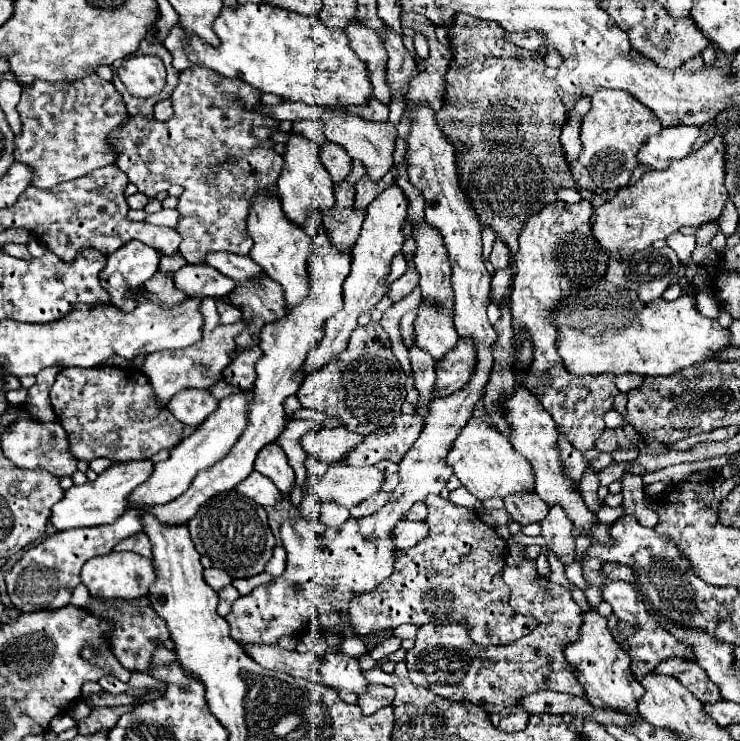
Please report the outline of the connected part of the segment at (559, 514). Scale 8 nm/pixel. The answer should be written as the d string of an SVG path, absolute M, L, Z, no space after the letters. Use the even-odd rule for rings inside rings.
M552 507L548 517L542 521L542 537L564 565L574 561L572 521L568 521L566 513L560 507Z

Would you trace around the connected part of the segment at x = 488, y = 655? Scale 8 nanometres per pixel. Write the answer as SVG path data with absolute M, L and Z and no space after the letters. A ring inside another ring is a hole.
M528 546L525 549L524 561L519 566L506 566L502 573L502 579L510 587L510 603L516 613L520 615L530 615L536 617L538 627L528 633L526 637L520 637L518 641L510 645L496 645L496 647L482 647L482 645L472 645L468 637L468 625L464 621L452 623L452 625L422 625L416 635L416 645L406 653L406 665L408 673L414 685L424 685L432 693L446 697L450 701L470 701L474 705L480 705L484 711L494 713L502 711L508 705L516 705L520 697L526 697L530 693L542 691L542 689L552 689L560 693L570 693L570 695L584 695L584 687L576 681L574 669L568 667L568 661L564 657L564 649L570 643L570 639L578 637L578 627L580 627L580 607L574 603L570 591L562 585L557 585L542 578L535 567L536 558L541 553L540 546Z

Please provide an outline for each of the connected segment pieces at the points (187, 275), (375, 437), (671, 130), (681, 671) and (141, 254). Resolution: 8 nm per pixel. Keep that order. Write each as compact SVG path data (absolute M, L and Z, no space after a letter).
M184 265L176 275L174 283L188 297L224 297L234 291L236 283L224 277L210 265Z
M398 415L390 425L380 427L378 431L370 433L362 445L356 445L348 457L340 465L376 465L382 459L390 459L394 463L402 461L402 455L410 449L410 439L416 439L424 421L416 415Z
M666 127L640 147L638 161L652 169L666 169L670 159L682 159L690 153L698 135L698 127Z
M670 657L670 659L664 659L654 671L676 677L702 703L716 703L722 699L720 687L708 679L704 669L700 669L696 661L684 661L680 657Z
M130 241L124 247L120 247L116 253L108 255L106 259L108 259L108 263L104 267L104 281L108 281L108 293L112 295L110 303L116 305L118 309L122 309L124 313L130 313L136 307L136 299L128 297L126 293L132 289L144 289L144 281L154 277L154 273L158 271L160 253L140 241Z

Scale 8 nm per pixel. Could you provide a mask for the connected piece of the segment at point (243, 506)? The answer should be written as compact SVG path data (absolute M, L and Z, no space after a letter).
M234 489L228 493L218 493L216 497L212 497L212 501L208 501L208 505L202 505L196 513L196 517L192 517L192 523L188 523L192 541L196 543L196 551L204 557L210 557L212 567L220 567L224 569L230 577L234 579L244 579L244 577L254 577L258 573L264 571L266 563L272 559L272 551L274 551L274 535L268 527L268 519L266 519L266 511L264 507L260 507L256 501L238 495Z

